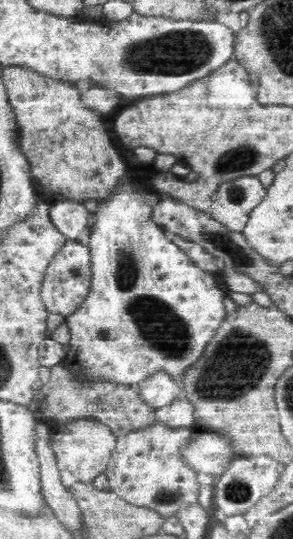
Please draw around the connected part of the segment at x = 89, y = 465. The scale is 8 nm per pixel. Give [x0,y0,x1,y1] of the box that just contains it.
[51,417,117,489]

